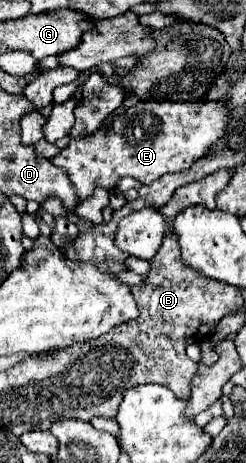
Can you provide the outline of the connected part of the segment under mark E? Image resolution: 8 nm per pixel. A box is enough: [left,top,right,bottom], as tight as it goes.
[52,101,230,201]

